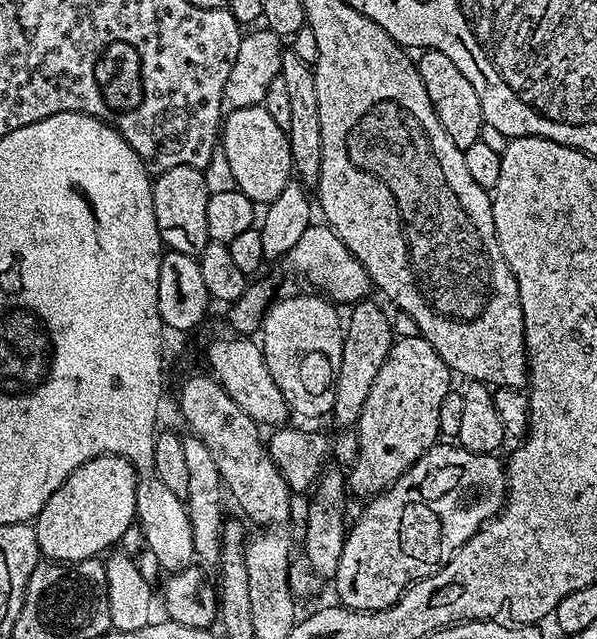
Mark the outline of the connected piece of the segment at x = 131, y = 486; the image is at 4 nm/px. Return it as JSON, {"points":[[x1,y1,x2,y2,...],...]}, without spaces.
{"points":[[117,453,93,457,72,470,68,479,64,479,62,486,44,503,44,507,33,522,39,554,54,563,73,563,97,558,102,555,98,553,104,552,109,545,117,546,136,521,134,508,138,478,139,474,134,464,127,457,120,457]]}

